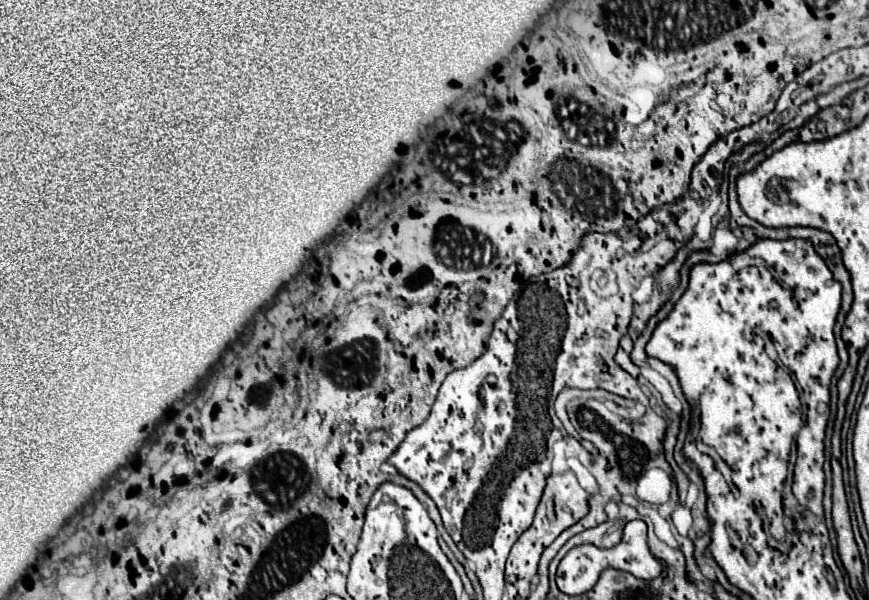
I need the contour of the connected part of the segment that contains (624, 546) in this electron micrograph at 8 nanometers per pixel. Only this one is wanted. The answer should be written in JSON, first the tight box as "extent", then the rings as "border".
{"extent":[611,520,663,580],"border":[[[633,520],[625,526],[623,540],[611,548],[611,566],[643,580],[653,580],[661,574],[663,564],[649,552],[647,526],[643,520]]]}

